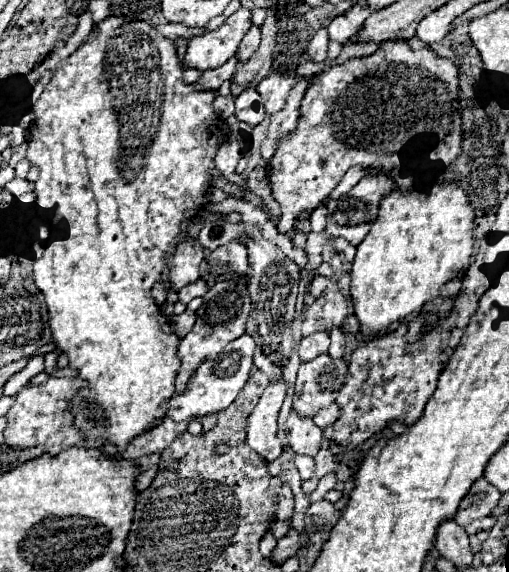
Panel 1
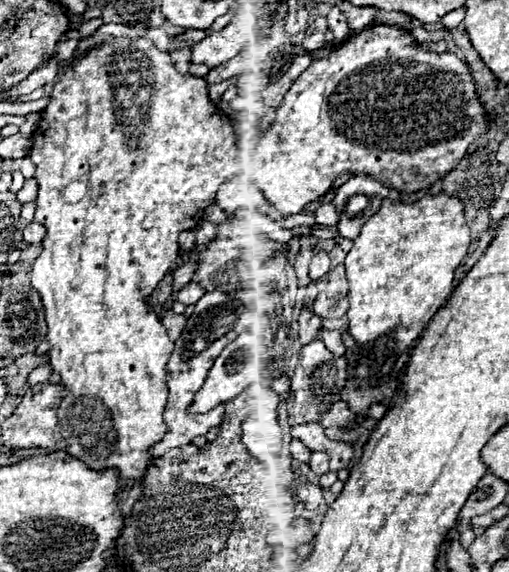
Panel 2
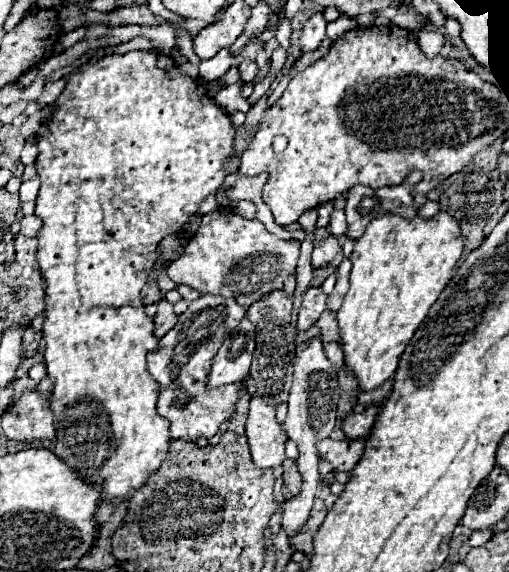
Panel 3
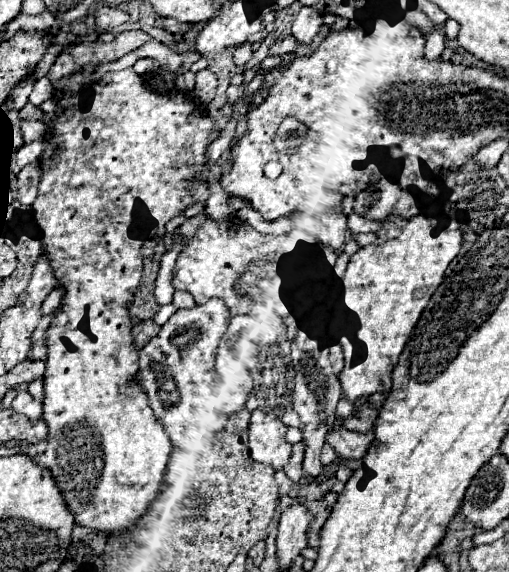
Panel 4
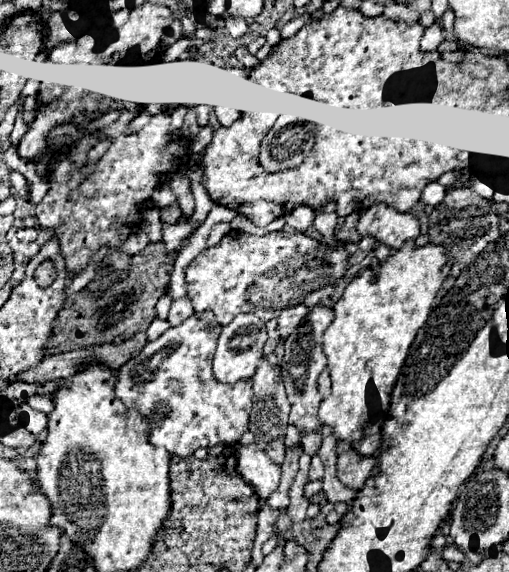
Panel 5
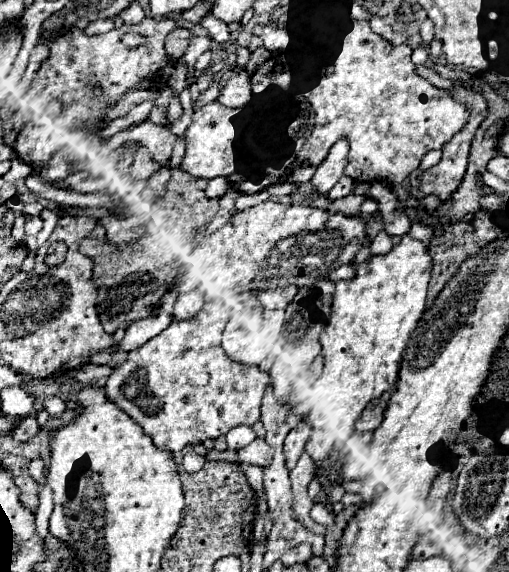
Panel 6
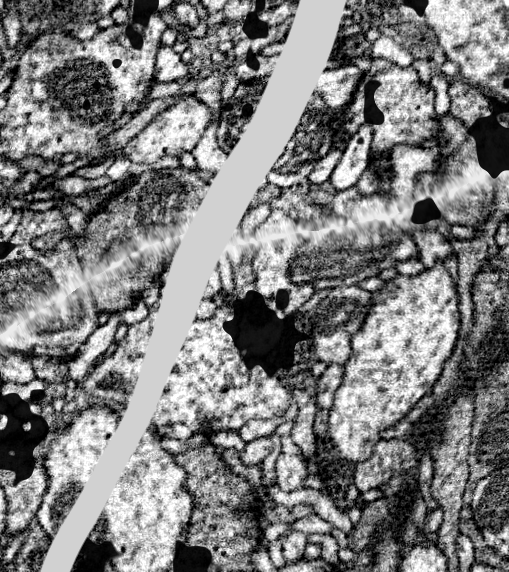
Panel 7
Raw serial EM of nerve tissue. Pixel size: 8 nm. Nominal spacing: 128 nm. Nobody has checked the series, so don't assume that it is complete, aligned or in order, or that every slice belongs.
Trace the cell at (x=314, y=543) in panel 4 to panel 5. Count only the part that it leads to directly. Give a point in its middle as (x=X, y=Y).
(x=318, y=541)

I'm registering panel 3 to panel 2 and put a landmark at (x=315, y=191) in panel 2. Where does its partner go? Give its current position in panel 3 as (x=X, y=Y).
(x=315, y=196)

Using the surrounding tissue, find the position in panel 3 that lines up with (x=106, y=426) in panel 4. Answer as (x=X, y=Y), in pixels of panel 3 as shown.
(x=109, y=420)

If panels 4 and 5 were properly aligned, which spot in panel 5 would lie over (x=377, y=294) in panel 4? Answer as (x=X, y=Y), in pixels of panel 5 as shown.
(x=372, y=313)

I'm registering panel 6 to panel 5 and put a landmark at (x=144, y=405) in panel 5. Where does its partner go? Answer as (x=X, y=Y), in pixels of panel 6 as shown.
(x=151, y=396)

